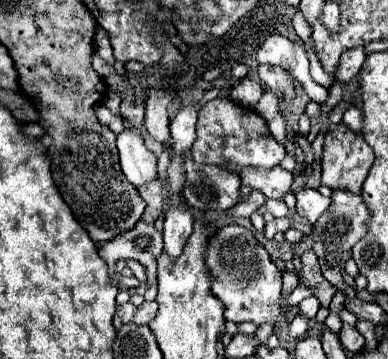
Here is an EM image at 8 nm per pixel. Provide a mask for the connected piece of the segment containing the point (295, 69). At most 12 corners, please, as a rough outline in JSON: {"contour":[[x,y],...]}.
{"contour":[[281,35],[263,41],[257,61],[283,67],[315,103],[329,91],[309,75],[303,45]]}

